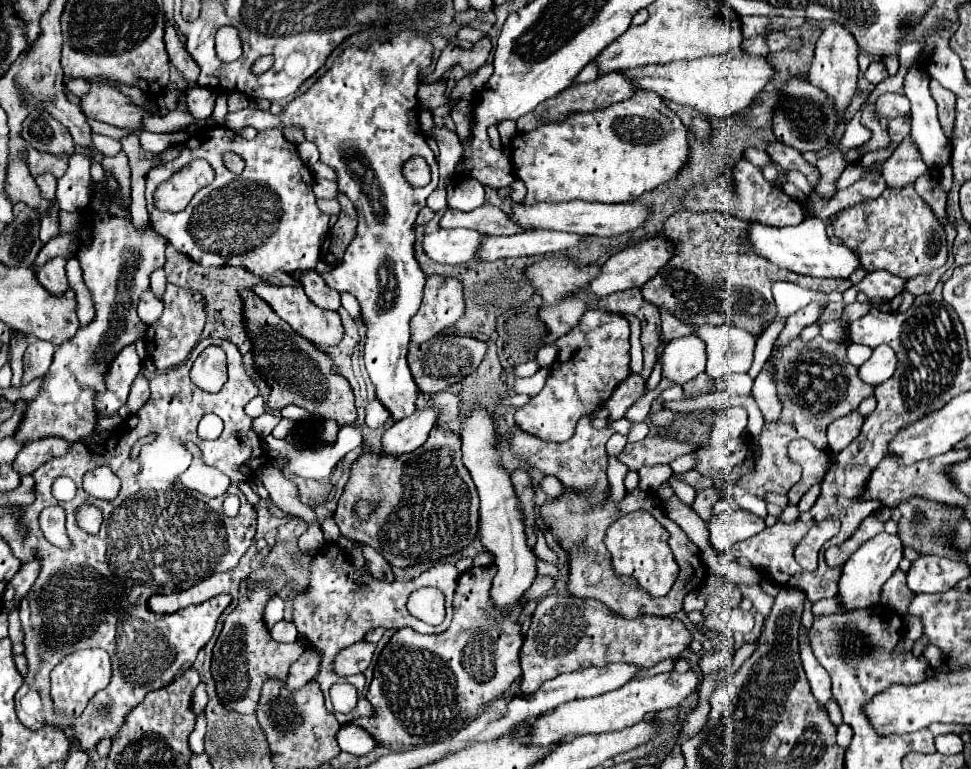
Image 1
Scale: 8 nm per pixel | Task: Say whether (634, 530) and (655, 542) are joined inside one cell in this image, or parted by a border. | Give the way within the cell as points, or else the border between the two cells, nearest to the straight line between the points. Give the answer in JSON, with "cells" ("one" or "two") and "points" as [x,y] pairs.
{"cells":"one","points":[[642,541]]}

